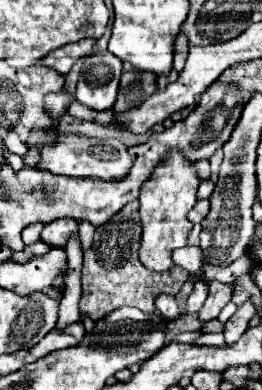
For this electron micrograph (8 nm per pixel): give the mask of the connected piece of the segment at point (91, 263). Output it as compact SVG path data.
M138 200L128 202L114 218L106 224L98 226L94 232L92 246L84 252L84 268L82 268L82 300L80 300L80 322L84 316L94 322L106 318L110 312L120 306L136 306L144 314L154 312L154 300L158 294L176 294L182 284L188 280L188 272L176 272L170 268L168 272L152 272L146 270L138 260L138 250L142 242L142 226L138 214Z

